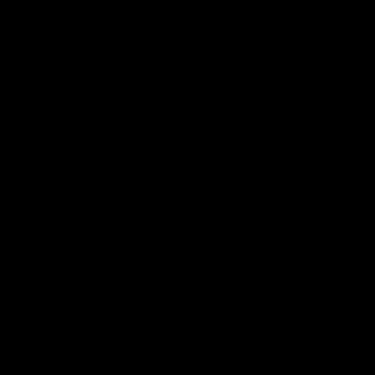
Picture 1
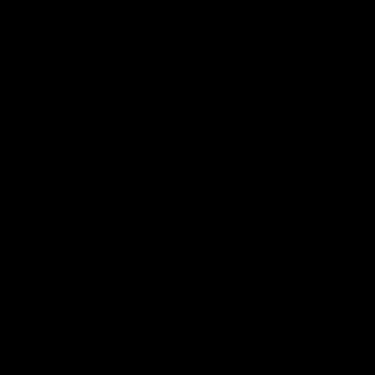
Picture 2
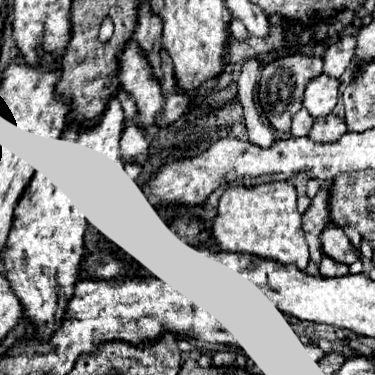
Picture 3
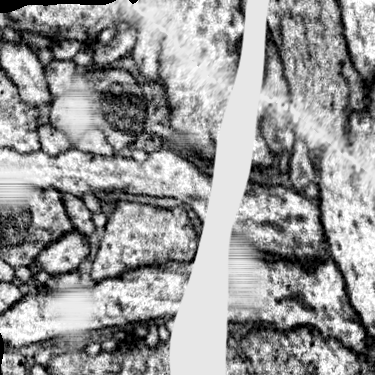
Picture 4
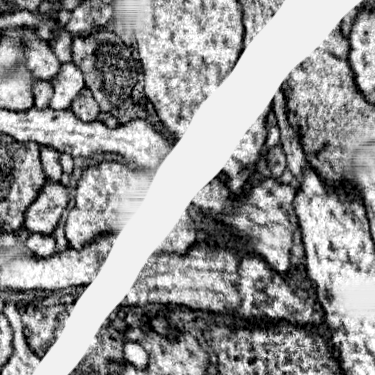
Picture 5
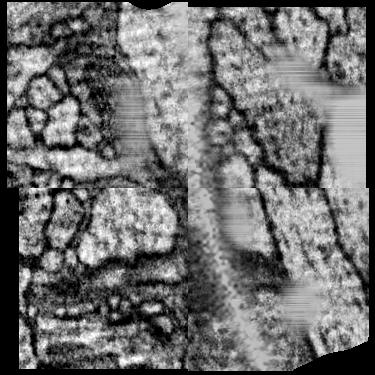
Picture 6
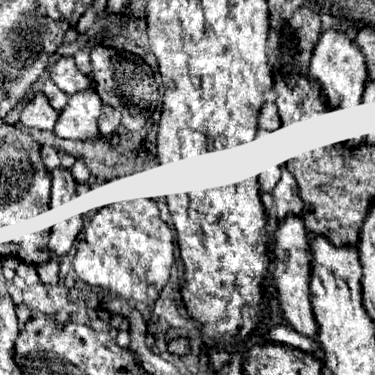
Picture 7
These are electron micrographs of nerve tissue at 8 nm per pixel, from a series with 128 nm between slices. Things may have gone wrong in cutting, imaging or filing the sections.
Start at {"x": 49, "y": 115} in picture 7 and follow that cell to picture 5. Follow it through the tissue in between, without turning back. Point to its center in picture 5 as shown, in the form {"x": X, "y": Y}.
{"x": 14, "y": 94}

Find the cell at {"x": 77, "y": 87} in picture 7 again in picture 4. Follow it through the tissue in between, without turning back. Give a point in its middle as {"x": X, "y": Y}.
{"x": 20, "y": 63}

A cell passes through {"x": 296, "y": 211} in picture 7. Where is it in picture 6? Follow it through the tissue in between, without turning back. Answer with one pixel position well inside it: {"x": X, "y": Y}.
{"x": 244, "y": 141}

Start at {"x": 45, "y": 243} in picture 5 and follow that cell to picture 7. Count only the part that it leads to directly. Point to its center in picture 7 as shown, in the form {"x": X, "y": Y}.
{"x": 49, "y": 275}

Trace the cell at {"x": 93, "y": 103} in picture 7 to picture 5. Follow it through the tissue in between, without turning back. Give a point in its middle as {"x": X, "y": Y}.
{"x": 71, "y": 82}

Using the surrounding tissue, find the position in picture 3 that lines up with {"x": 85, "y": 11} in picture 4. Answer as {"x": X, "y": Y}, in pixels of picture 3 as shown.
{"x": 306, "y": 0}

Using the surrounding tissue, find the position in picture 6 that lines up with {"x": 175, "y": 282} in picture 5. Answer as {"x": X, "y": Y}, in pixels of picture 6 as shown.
{"x": 164, "y": 264}

